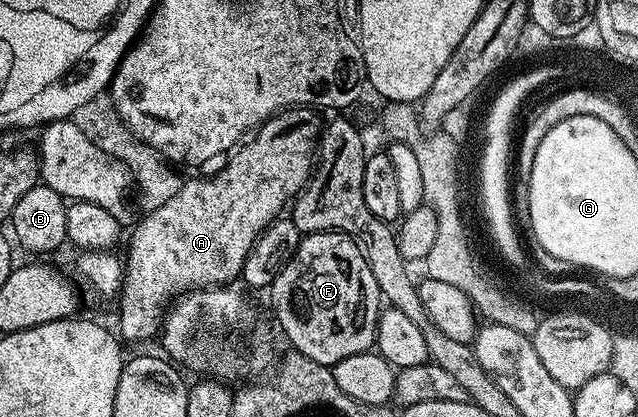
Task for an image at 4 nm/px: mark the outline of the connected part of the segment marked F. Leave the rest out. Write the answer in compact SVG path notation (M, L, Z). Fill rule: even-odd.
M311 232L302 239L297 247L297 255L290 258L283 266L283 270L274 278L271 285L271 309L280 325L280 331L284 339L289 339L294 349L302 352L307 358L311 358L320 364L335 365L343 358L351 358L351 354L363 354L370 351L377 342L377 323L383 311L383 297L379 286L375 282L375 274L371 274L371 266L365 261L365 253L360 244L352 236L346 236L343 232Z

